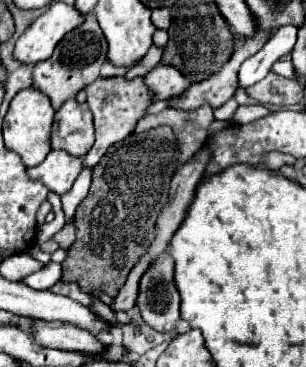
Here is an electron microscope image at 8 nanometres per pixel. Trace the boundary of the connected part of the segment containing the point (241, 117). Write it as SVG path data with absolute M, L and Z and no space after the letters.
M238 105L232 121L234 121L234 123L250 123L250 121L254 121L254 119L264 117L266 113L268 113L268 109L262 107L262 105Z

